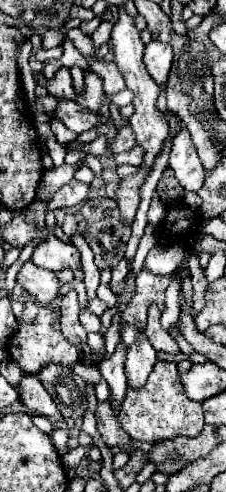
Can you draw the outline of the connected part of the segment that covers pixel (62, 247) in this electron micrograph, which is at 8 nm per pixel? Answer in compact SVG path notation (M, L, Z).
M53 212L47 214L45 218L49 232L53 232L53 236L49 236L49 240L43 240L41 244L35 246L31 262L37 268L47 268L53 272L59 272L63 268L71 268L71 270L79 270L81 262L79 262L79 250L73 244L65 244L55 236L55 216Z

